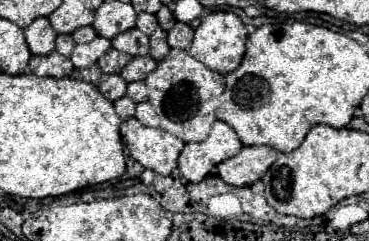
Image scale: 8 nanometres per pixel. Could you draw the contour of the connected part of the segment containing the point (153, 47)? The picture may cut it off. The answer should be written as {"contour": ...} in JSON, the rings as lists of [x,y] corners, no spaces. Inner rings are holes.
{"contour":[[[158,27],[152,35],[150,35],[150,55],[160,61],[168,55],[170,47],[168,47],[168,41],[166,41],[166,29],[164,27]]]}

